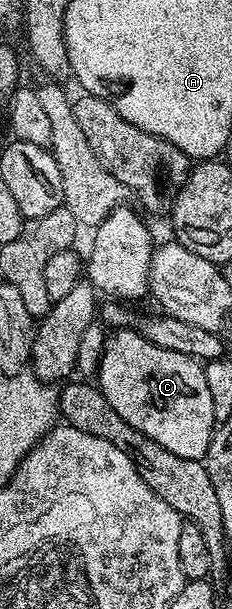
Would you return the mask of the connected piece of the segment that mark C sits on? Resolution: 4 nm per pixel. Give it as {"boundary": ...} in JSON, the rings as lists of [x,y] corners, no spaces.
{"boundary":[[[115,329],[107,336],[107,344],[99,358],[97,372],[99,392],[145,437],[157,441],[157,445],[165,445],[169,453],[177,453],[177,457],[189,457],[202,460],[211,444],[211,436],[216,429],[213,413],[213,397],[209,397],[209,385],[205,385],[205,373],[200,360],[190,359],[185,353],[177,353],[173,349],[161,349],[161,345],[153,345],[140,331],[134,329]]]}

